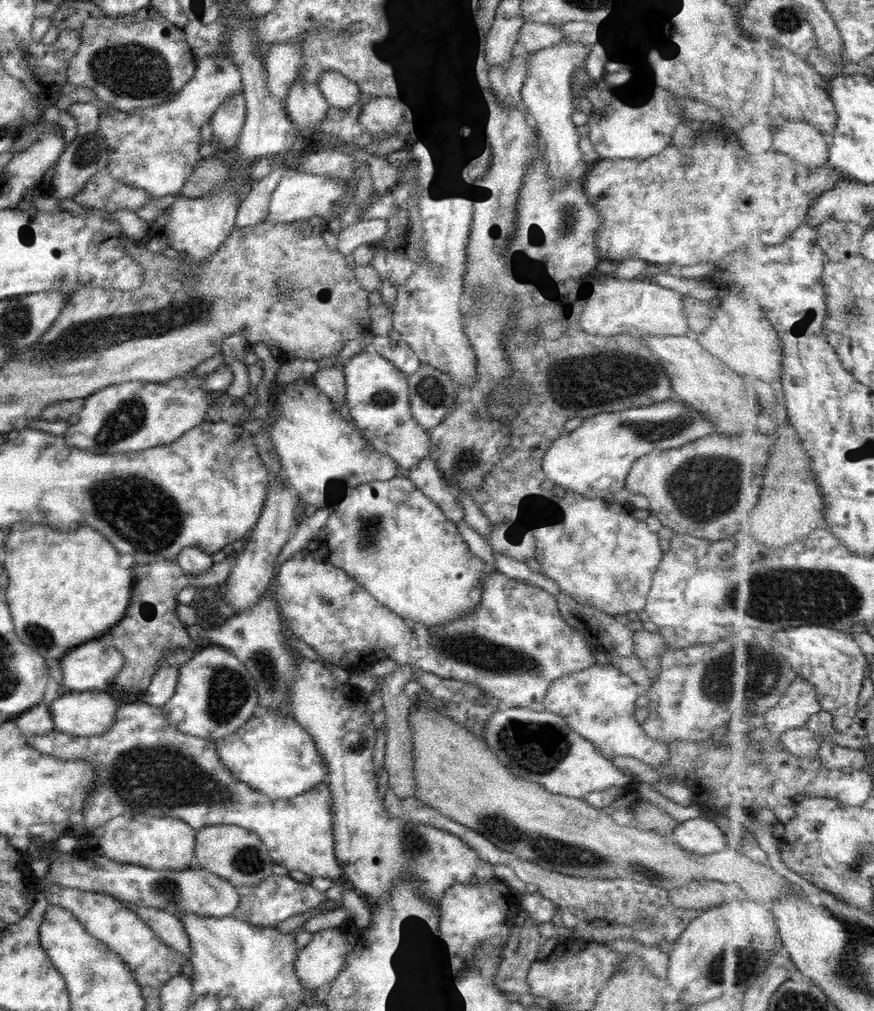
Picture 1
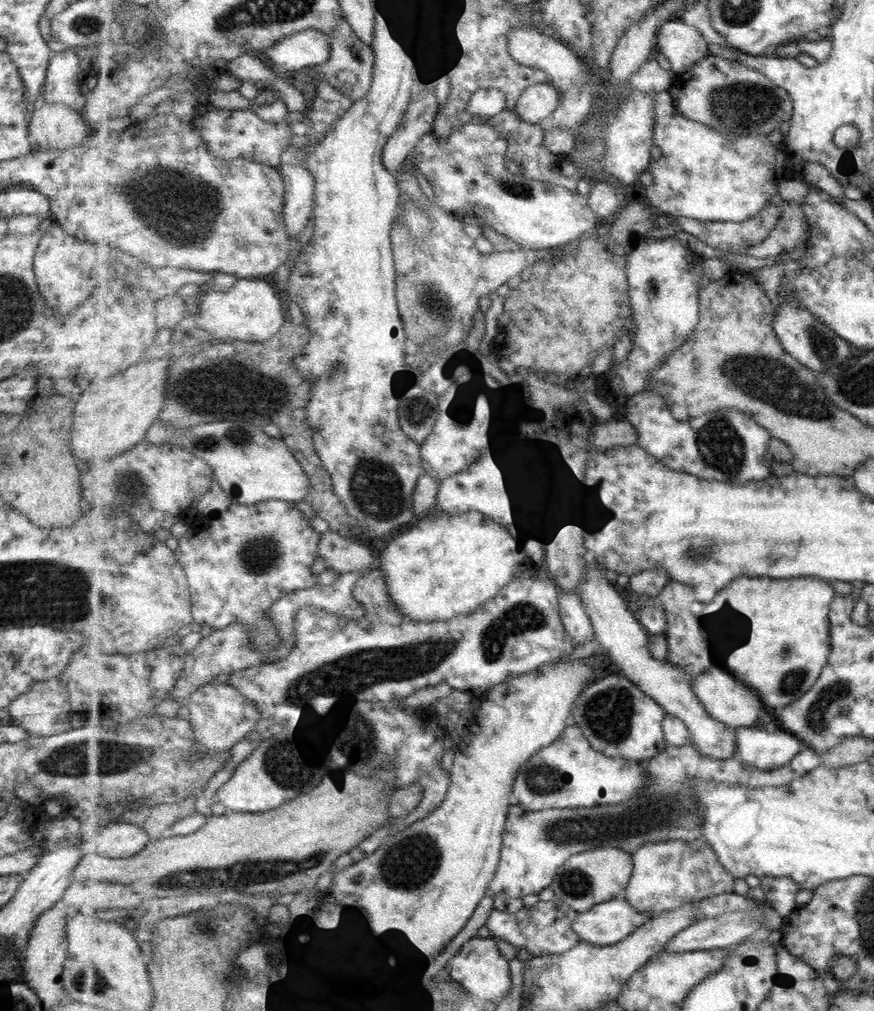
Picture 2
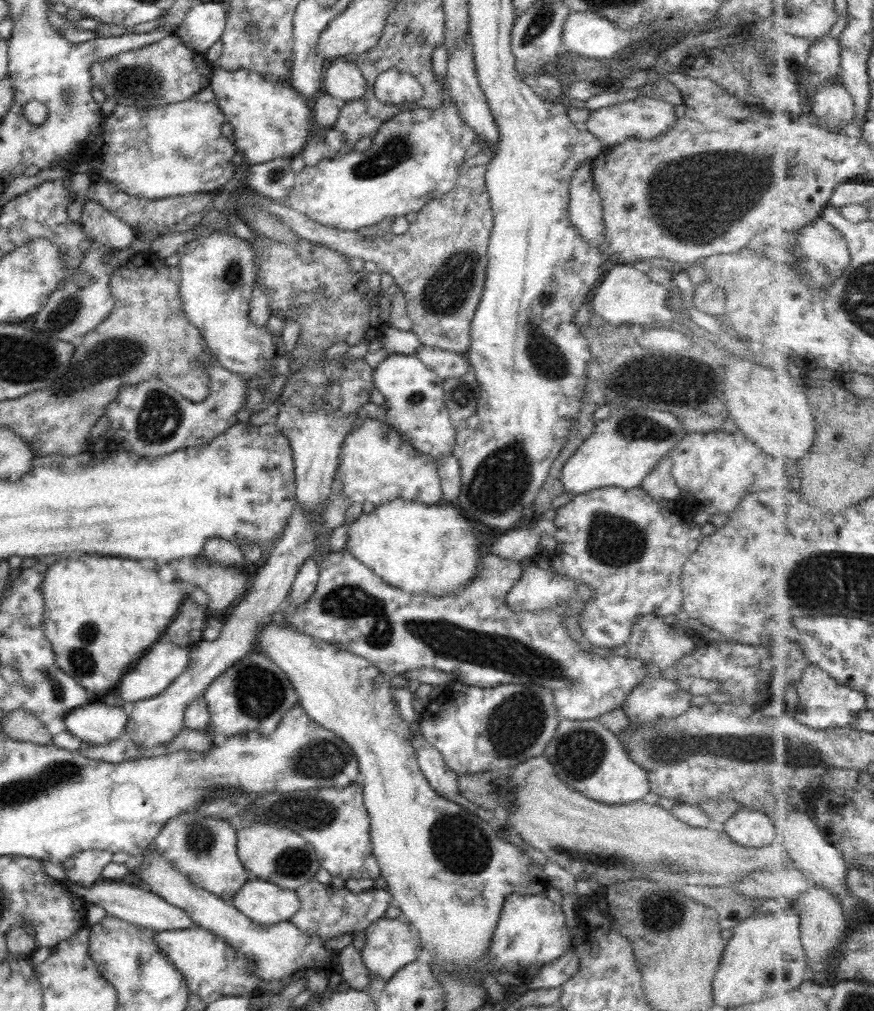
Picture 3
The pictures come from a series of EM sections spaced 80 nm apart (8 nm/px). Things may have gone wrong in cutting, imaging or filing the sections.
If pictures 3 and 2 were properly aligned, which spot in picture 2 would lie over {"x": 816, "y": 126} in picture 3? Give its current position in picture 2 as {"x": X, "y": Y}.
{"x": 67, "y": 135}

